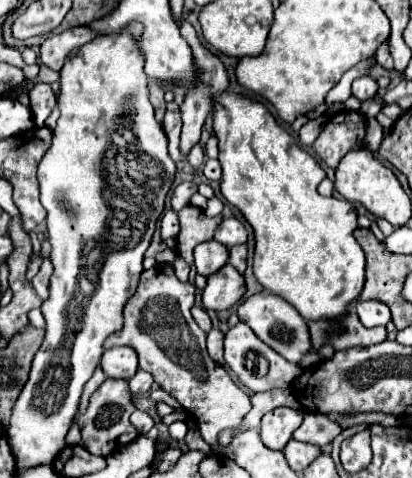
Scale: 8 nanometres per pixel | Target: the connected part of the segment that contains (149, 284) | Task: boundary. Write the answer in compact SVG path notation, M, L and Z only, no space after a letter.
M156 264L144 270L138 290L124 306L124 328L118 334L110 334L104 342L104 350L124 344L134 348L140 356L140 368L150 372L156 384L180 402L198 424L202 438L214 446L220 430L236 428L252 404L240 386L232 382L226 368L208 356L206 332L200 330L190 314L196 302L194 294L194 286L190 282L180 282L172 266Z

